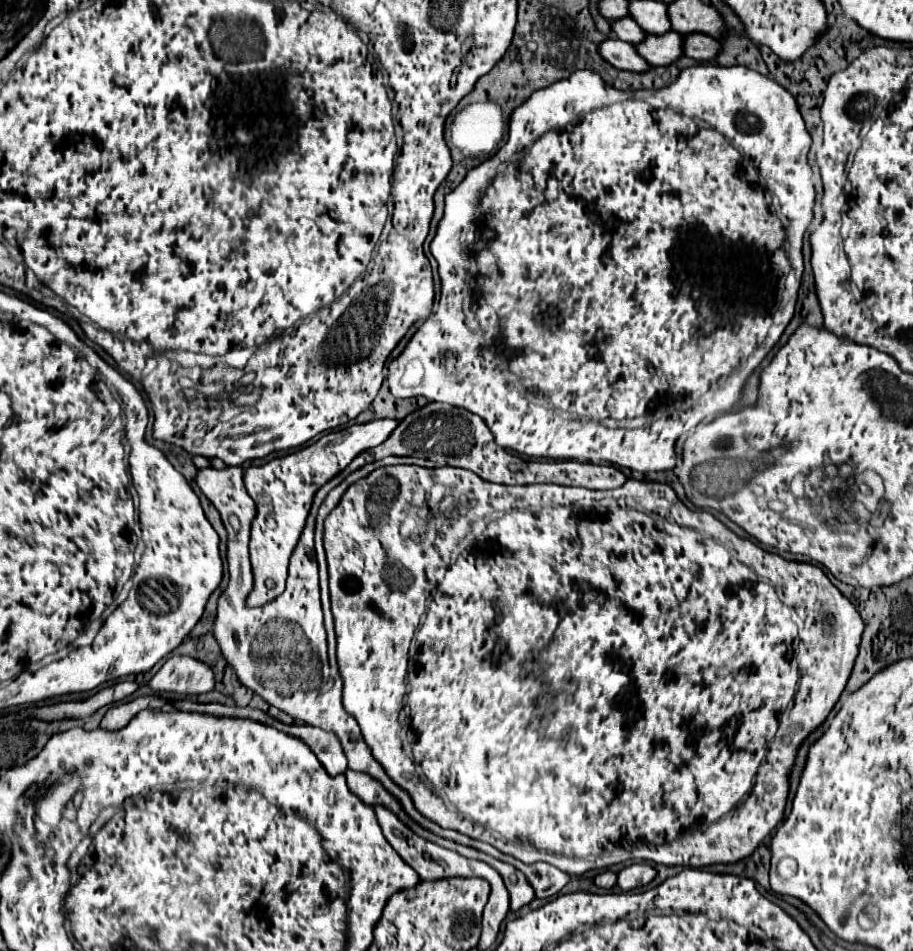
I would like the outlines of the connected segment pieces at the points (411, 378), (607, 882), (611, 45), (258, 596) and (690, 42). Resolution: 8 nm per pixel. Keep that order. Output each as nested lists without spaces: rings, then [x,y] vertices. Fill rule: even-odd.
[[[703,63],[703,65],[697,65],[697,67],[685,67],[685,69],[683,69],[683,71],[681,71],[681,73],[679,73],[679,77],[677,77],[677,79],[675,79],[675,81],[673,81],[673,83],[669,83],[669,85],[667,85],[667,87],[663,87],[663,89],[639,89],[639,90],[636,90],[636,91],[630,91],[630,90],[628,90],[628,91],[620,91],[620,90],[617,90],[617,89],[615,89],[615,87],[611,87],[611,85],[607,85],[607,83],[605,83],[605,81],[603,81],[603,79],[601,79],[601,77],[599,77],[599,73],[595,73],[595,71],[591,71],[591,69],[579,69],[579,71],[575,71],[575,73],[573,73],[573,75],[571,75],[571,77],[567,77],[567,79],[561,79],[561,81],[555,81],[555,83],[551,83],[551,85],[549,85],[549,87],[545,87],[545,89],[537,89],[537,91],[535,91],[535,93],[533,93],[533,95],[531,95],[531,97],[529,97],[529,99],[527,99],[527,101],[523,101],[523,103],[521,103],[521,105],[519,105],[519,107],[517,107],[517,109],[515,109],[515,111],[513,111],[513,113],[511,113],[511,117],[509,117],[509,133],[507,133],[507,143],[505,143],[505,145],[503,145],[503,147],[501,147],[501,149],[499,149],[499,151],[497,151],[497,153],[495,153],[495,155],[493,155],[493,157],[489,157],[489,159],[487,159],[487,161],[483,161],[483,163],[481,163],[481,165],[477,165],[477,167],[473,167],[473,169],[469,169],[469,171],[467,171],[467,175],[465,175],[465,179],[463,179],[463,181],[461,181],[461,183],[459,183],[459,185],[457,185],[457,187],[455,187],[455,189],[453,189],[453,191],[451,191],[451,193],[447,193],[447,195],[445,195],[445,215],[443,215],[443,219],[441,219],[441,221],[439,221],[439,225],[437,225],[437,231],[436,231],[436,235],[435,235],[435,237],[433,237],[433,240],[432,240],[432,242],[431,242],[431,244],[430,244],[430,251],[431,251],[431,253],[432,253],[432,255],[433,255],[433,257],[435,257],[435,259],[436,259],[436,261],[437,261],[437,263],[438,263],[438,273],[439,273],[439,277],[441,277],[441,299],[439,299],[439,311],[435,311],[435,313],[433,313],[433,315],[431,315],[431,317],[427,317],[427,319],[425,319],[425,321],[423,321],[423,325],[421,325],[421,327],[419,327],[419,329],[417,329],[417,331],[415,331],[415,333],[413,333],[413,337],[411,337],[411,339],[409,339],[409,343],[407,343],[407,345],[405,345],[405,349],[403,349],[403,351],[401,351],[401,355],[399,355],[399,357],[397,357],[397,359],[393,359],[393,361],[391,361],[391,363],[389,363],[389,367],[387,367],[387,371],[389,371],[389,373],[387,373],[387,381],[389,381],[389,389],[391,389],[391,393],[393,393],[393,397],[401,397],[401,399],[405,399],[405,397],[417,397],[417,395],[421,395],[421,397],[425,397],[425,399],[429,399],[429,401],[441,401],[441,403],[447,403],[447,405],[451,405],[451,407],[461,407],[461,409],[467,409],[467,411],[471,411],[471,413],[477,413],[477,415],[479,415],[479,417],[481,417],[481,419],[483,419],[483,421],[485,421],[485,423],[487,423],[487,427],[489,427],[489,429],[491,429],[491,433],[493,433],[493,437],[495,437],[495,443],[497,443],[497,445],[499,445],[499,447],[503,447],[503,449],[513,449],[513,451],[517,451],[517,453],[523,453],[523,455],[529,455],[529,457],[547,457],[547,459],[571,459],[571,461],[579,461],[579,463],[609,463],[609,465],[615,465],[615,467],[625,467],[625,469],[633,469],[633,471],[639,471],[639,473],[649,473],[649,471],[667,471],[667,469],[673,469],[673,467],[675,467],[675,441],[677,441],[677,439],[679,439],[679,437],[681,437],[681,433],[685,433],[685,431],[689,431],[689,427],[697,427],[697,425],[699,425],[699,423],[701,423],[701,421],[705,421],[705,419],[709,419],[709,417],[715,417],[715,415],[717,415],[717,413],[725,413],[725,411],[727,411],[727,409],[733,409],[733,407],[735,407],[735,405],[737,405],[737,403],[739,403],[739,401],[741,401],[741,397],[743,397],[743,389],[745,389],[745,383],[747,383],[747,379],[749,379],[749,377],[751,377],[751,373],[753,373],[753,371],[755,371],[755,369],[757,369],[757,367],[759,367],[759,365],[761,365],[761,361],[763,361],[763,359],[765,359],[765,357],[767,357],[767,353],[769,353],[769,351],[771,351],[771,349],[773,349],[773,345],[775,345],[775,343],[777,343],[777,341],[779,341],[779,337],[781,337],[781,333],[783,333],[783,331],[785,331],[785,325],[789,325],[789,321],[791,321],[791,319],[792,319],[792,318],[793,318],[793,316],[794,316],[794,311],[795,311],[795,305],[796,305],[796,301],[795,301],[795,295],[793,295],[793,297],[791,297],[791,299],[789,299],[789,301],[783,301],[783,289],[785,289],[785,279],[787,279],[787,275],[789,275],[789,271],[791,271],[791,265],[793,265],[793,269],[795,269],[795,275],[797,275],[797,281],[801,281],[801,273],[803,273],[803,255],[801,255],[801,243],[803,243],[803,235],[805,235],[805,231],[807,231],[807,228],[808,228],[808,227],[809,227],[809,225],[810,225],[810,223],[811,223],[811,222],[812,222],[812,220],[813,220],[813,217],[814,217],[814,210],[813,210],[813,209],[814,209],[814,202],[815,202],[815,191],[813,191],[813,181],[811,181],[811,175],[813,175],[813,171],[811,171],[811,165],[809,165],[809,161],[807,161],[807,153],[809,153],[809,147],[811,147],[811,135],[809,135],[809,133],[807,133],[807,129],[805,129],[805,123],[803,123],[803,119],[801,119],[801,113],[799,113],[799,107],[797,107],[797,103],[795,103],[795,99],[793,99],[793,95],[791,95],[791,93],[789,93],[789,91],[787,91],[787,89],[783,89],[783,87],[781,87],[781,85],[779,85],[779,83],[775,83],[775,79],[771,79],[771,77],[765,77],[765,75],[759,75],[759,73],[757,73],[757,71],[751,71],[751,69],[747,69],[747,67],[743,67],[743,65],[733,65],[733,67],[721,67],[721,65],[713,65],[713,63]],[[785,235],[787,235],[787,245],[789,245],[789,257],[791,257],[791,265],[789,265],[789,259],[787,259],[787,257],[785,257],[785,255],[783,255],[783,253],[781,253],[781,251],[783,251],[783,249],[781,249],[781,247],[783,247],[783,243],[785,243]],[[561,411],[567,411],[567,413],[573,413],[573,415],[577,415],[577,417],[581,417],[581,419],[571,419],[571,421],[567,421],[567,419],[563,419],[563,417],[561,417],[561,415],[560,415],[560,414],[559,414],[559,413],[561,413]],[[619,423],[627,423],[627,425],[631,425],[631,429],[615,429],[615,425],[619,425]]]
[[[603,871],[603,873],[599,873],[597,877],[595,877],[595,885],[597,887],[601,887],[601,889],[611,889],[613,885],[615,885],[615,873],[613,871]]]
[[[605,39],[599,43],[597,47],[599,55],[611,63],[617,69],[627,69],[627,71],[643,71],[649,69],[651,65],[647,65],[635,51],[635,47],[631,43],[619,41],[619,39]]]
[[[379,419],[361,425],[351,425],[341,431],[327,433],[319,441],[295,453],[271,459],[265,465],[249,465],[245,469],[243,483],[257,505],[257,515],[251,523],[249,543],[255,581],[253,591],[247,595],[247,607],[261,607],[277,599],[285,591],[287,563],[293,547],[299,541],[317,489],[325,485],[331,477],[335,477],[341,469],[345,469],[353,461],[353,457],[357,457],[363,449],[371,449],[383,439],[387,439],[387,433],[391,433],[391,429],[395,429],[397,423],[397,419]]]
[[[689,33],[689,35],[683,35],[683,53],[697,61],[709,61],[719,53],[719,43],[709,35]]]

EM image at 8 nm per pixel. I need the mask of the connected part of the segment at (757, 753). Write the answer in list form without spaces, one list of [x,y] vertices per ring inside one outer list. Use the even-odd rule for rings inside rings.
[[[419,465],[379,467],[379,469],[371,471],[367,477],[363,477],[357,483],[353,483],[353,485],[347,487],[347,491],[343,493],[339,505],[325,519],[325,539],[323,541],[325,541],[325,553],[327,553],[331,611],[333,611],[333,617],[335,617],[335,633],[337,633],[337,661],[339,661],[339,671],[341,671],[341,679],[343,679],[343,707],[359,723],[361,733],[365,737],[365,743],[373,751],[373,757],[381,763],[381,767],[385,769],[385,773],[399,787],[403,787],[411,795],[411,799],[415,801],[415,807],[425,817],[429,817],[431,821],[435,821],[437,825],[441,825],[443,829],[455,829],[455,831],[461,831],[461,833],[465,833],[465,835],[469,835],[473,839],[491,843],[501,853],[513,855],[515,859],[519,859],[523,863],[545,861],[549,865],[559,867],[561,871],[565,871],[569,875],[581,875],[581,873],[585,873],[589,869],[605,869],[605,867],[611,867],[615,863],[623,863],[627,859],[655,861],[655,863],[661,863],[661,865],[703,867],[703,865],[713,865],[713,863],[735,863],[735,861],[741,861],[741,859],[749,857],[755,851],[755,847],[771,833],[771,829],[783,819],[783,809],[785,809],[785,801],[787,801],[787,795],[789,795],[789,777],[791,777],[791,769],[795,765],[797,751],[803,745],[803,741],[815,729],[819,729],[819,725],[827,719],[829,711],[837,703],[837,699],[839,699],[839,695],[841,695],[841,691],[843,691],[843,687],[847,683],[847,677],[851,673],[851,665],[853,665],[853,661],[857,657],[857,647],[859,647],[861,633],[863,633],[863,619],[861,619],[859,611],[855,609],[855,605],[827,579],[827,575],[817,565],[803,563],[803,561],[789,561],[789,559],[783,559],[777,553],[769,553],[769,551],[761,549],[753,541],[749,541],[749,539],[739,537],[737,533],[733,533],[713,513],[703,511],[703,509],[699,509],[699,513],[687,509],[683,505],[683,501],[677,499],[677,493],[669,485],[657,483],[657,481],[647,481],[647,479],[643,479],[643,481],[627,479],[627,483],[623,487],[613,489],[613,491],[591,491],[591,489],[579,489],[579,487],[563,487],[563,485],[555,485],[555,483],[547,483],[547,485],[501,485],[501,483],[489,483],[489,481],[481,479],[479,475],[475,475],[475,473],[471,473],[467,469],[457,469],[457,467],[439,467],[439,469],[427,469],[427,467],[419,467]],[[431,489],[433,489],[433,493],[431,493],[431,501],[429,503],[431,503],[431,511],[435,513],[435,519],[431,519],[431,513],[417,513],[415,517],[409,517],[411,513],[415,513],[415,511],[419,511],[421,507],[427,505]],[[531,507],[537,507],[537,511],[531,513]],[[483,517],[489,519],[485,531],[475,539],[473,545],[467,545],[463,549],[463,553],[457,557],[455,563],[451,563],[451,551],[453,551],[453,547],[457,543],[461,543],[461,539],[471,529],[471,523],[479,521]],[[437,525],[441,525],[441,529],[443,529],[441,535],[447,535],[447,529],[451,529],[449,531],[451,535],[447,535],[447,545],[425,545],[421,541],[419,543],[411,541],[411,539],[433,539],[433,541],[437,541],[439,539],[439,527]],[[391,563],[401,565],[403,571],[401,571],[399,577],[405,577],[407,585],[415,587],[409,595],[407,595],[407,589],[403,589],[403,587],[395,589],[393,585],[389,585],[389,581],[387,581],[385,575],[387,575],[387,565],[391,565]],[[419,613],[427,615],[425,623],[421,627],[419,627],[419,619],[421,619]],[[417,627],[419,627],[419,633],[417,633],[415,657],[413,657],[413,667],[409,669],[409,647],[411,647],[411,641],[415,637]],[[789,701],[793,701],[791,717],[789,717],[791,729],[789,727],[787,727],[787,731],[781,729],[781,733],[791,733],[791,737],[787,737],[787,741],[783,739],[783,747],[781,747],[781,739],[775,741],[775,729],[779,729],[779,717],[783,715],[783,709],[787,709]],[[401,709],[405,709],[405,713],[407,713],[407,739],[411,743],[411,747],[409,747],[411,751],[405,751],[403,749],[403,741],[401,741],[401,729],[403,729],[403,725],[399,723],[399,711]]]

